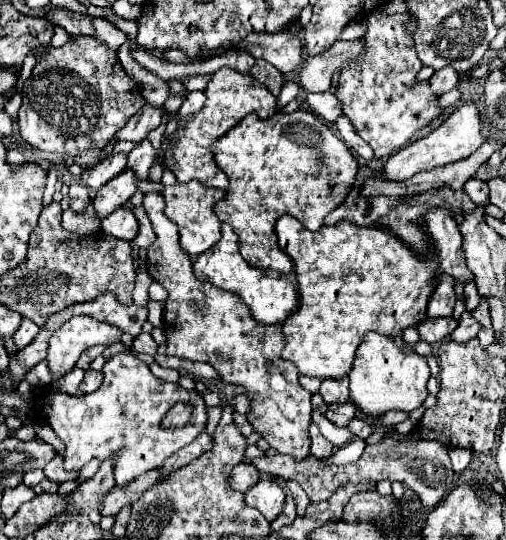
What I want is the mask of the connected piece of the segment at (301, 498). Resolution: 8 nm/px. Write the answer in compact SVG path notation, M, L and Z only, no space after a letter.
M288 481L286 485L288 485L288 489L290 489L292 495L294 495L294 503L296 503L296 513L298 513L298 517L304 517L304 515L306 515L306 507L310 505L308 495L304 493L304 489L300 489L300 485L298 485L296 481Z

